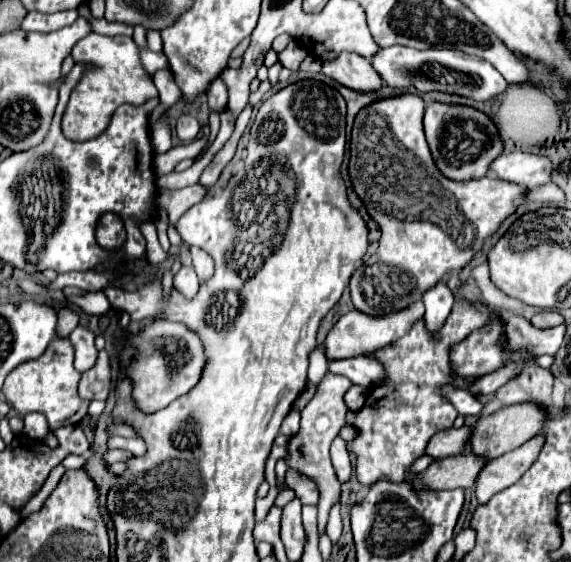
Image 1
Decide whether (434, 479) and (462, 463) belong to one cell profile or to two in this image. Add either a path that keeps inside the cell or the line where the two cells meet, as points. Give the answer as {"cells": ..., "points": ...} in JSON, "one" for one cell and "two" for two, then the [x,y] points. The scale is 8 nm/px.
{"cells":"one","points":[[448,473]]}

